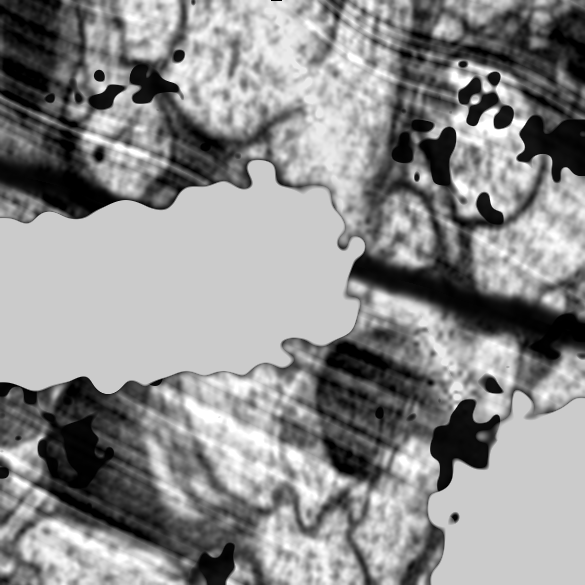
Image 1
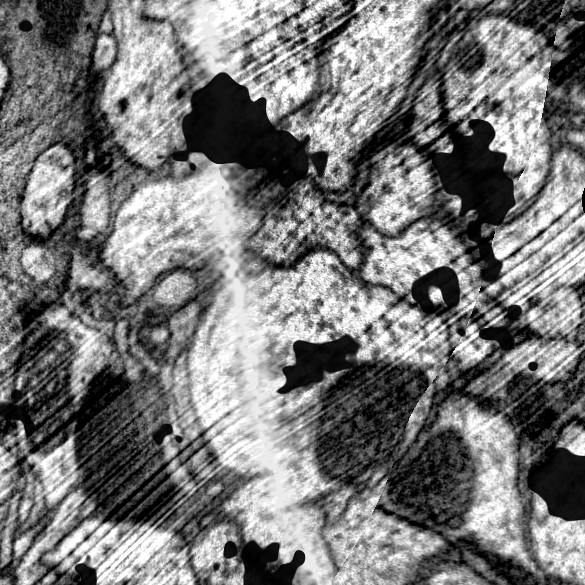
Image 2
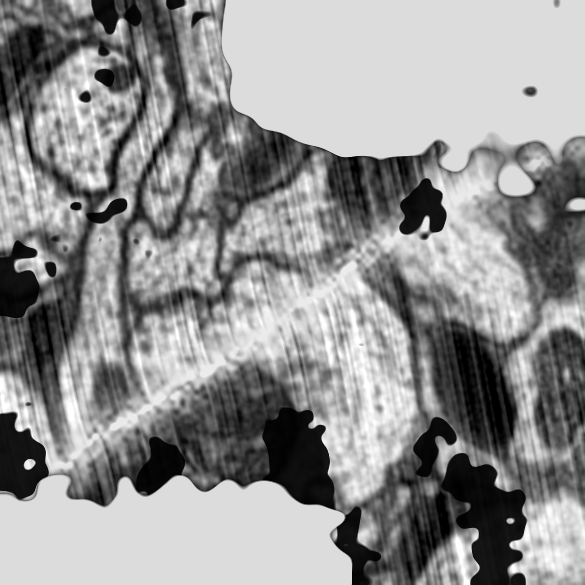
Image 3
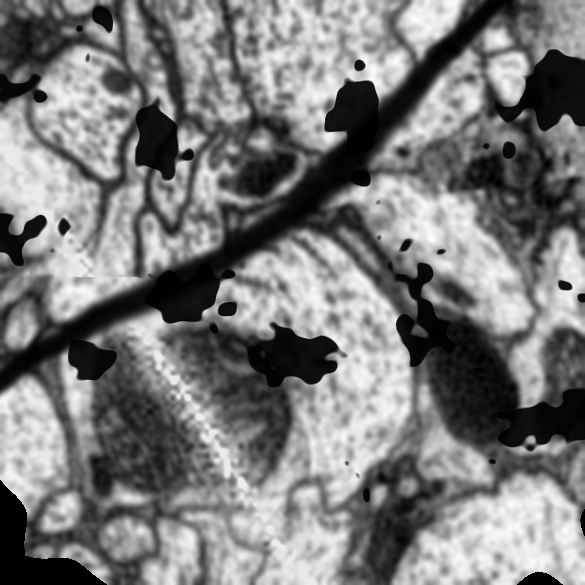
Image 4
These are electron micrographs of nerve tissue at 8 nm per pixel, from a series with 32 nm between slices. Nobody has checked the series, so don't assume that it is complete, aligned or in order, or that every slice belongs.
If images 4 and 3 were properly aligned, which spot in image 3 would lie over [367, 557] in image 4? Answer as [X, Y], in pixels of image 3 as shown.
[393, 555]

